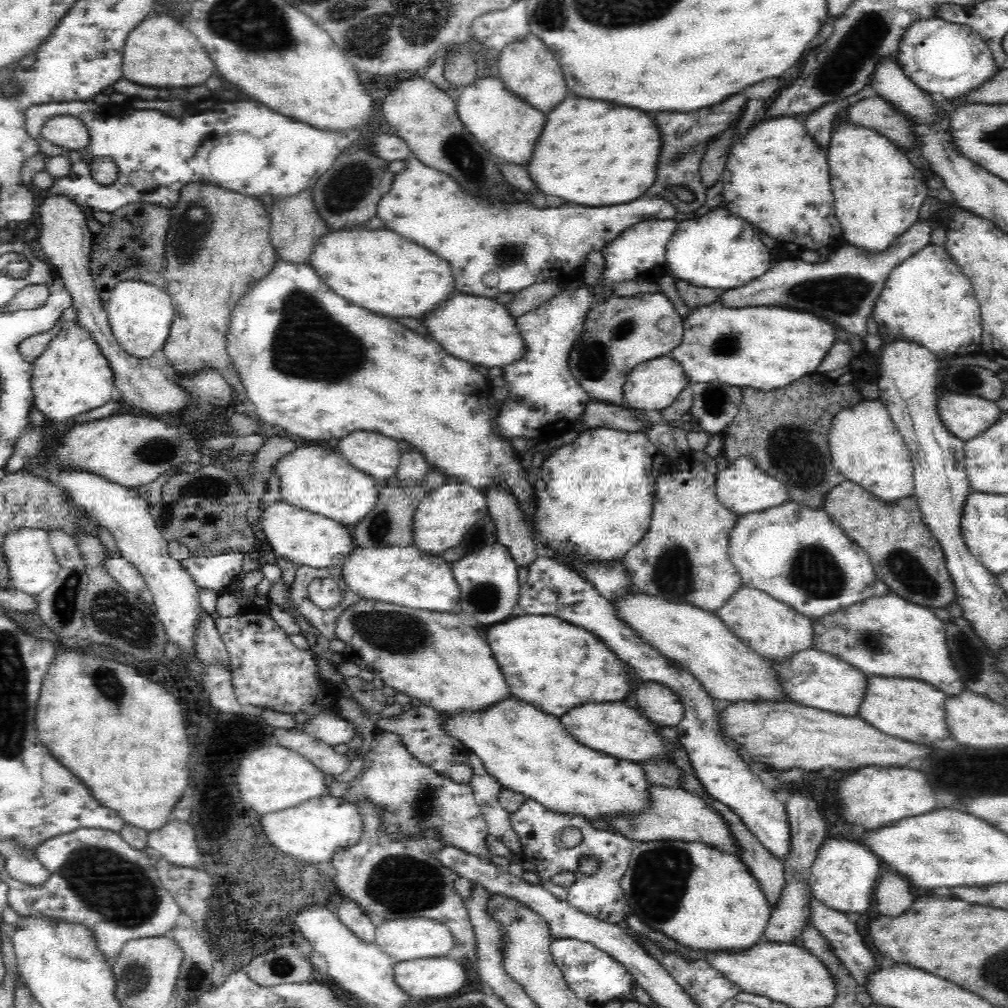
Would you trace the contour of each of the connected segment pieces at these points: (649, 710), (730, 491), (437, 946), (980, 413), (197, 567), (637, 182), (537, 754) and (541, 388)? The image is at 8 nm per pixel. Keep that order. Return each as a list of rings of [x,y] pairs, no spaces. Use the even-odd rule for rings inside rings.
[[[638,680],[634,696],[647,718],[658,725],[675,727],[683,719],[679,696],[664,685]]]
[[[750,456],[735,458],[728,467],[718,470],[714,490],[716,498],[737,515],[766,510],[786,500],[786,488],[778,480],[762,472]]]
[[[397,918],[384,920],[374,930],[375,943],[395,962],[404,962],[418,958],[440,958],[451,952],[454,946],[453,936],[448,927],[427,918]]]
[[[946,392],[937,398],[935,412],[944,429],[966,443],[998,418],[999,408],[972,394]]]
[[[244,553],[191,556],[181,560],[181,565],[191,574],[198,587],[218,593],[242,569],[243,558]]]
[[[566,98],[546,114],[546,126],[534,144],[526,172],[544,196],[556,196],[580,206],[616,206],[640,198],[652,186],[656,156],[658,132],[646,114],[638,114],[638,110],[622,110],[622,106],[610,106],[610,102]]]
[[[513,694],[474,710],[438,710],[435,720],[442,733],[476,754],[488,775],[503,788],[537,800],[552,811],[584,814],[592,819],[643,806],[642,792],[648,783],[638,763],[617,760],[579,744],[566,733],[557,716]]]
[[[584,285],[575,291],[561,291],[554,300],[514,319],[515,333],[522,340],[523,352],[514,362],[500,367],[510,392],[497,414],[497,429],[506,440],[526,438],[548,442],[560,438],[575,424],[585,422],[585,412],[593,401],[572,376],[570,351],[583,332],[589,306],[589,292]],[[517,397],[526,402],[520,403]],[[531,404],[538,408],[532,409]]]

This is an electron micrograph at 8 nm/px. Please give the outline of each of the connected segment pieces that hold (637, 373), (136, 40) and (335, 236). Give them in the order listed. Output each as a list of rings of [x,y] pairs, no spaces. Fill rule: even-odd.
[[[664,355],[646,362],[639,362],[634,368],[630,368],[630,372],[624,378],[622,384],[623,407],[659,412],[674,403],[678,394],[682,392],[682,388],[689,381],[683,366],[672,357]]]
[[[165,13],[146,15],[129,33],[123,46],[123,77],[134,84],[181,87],[204,84],[215,66],[198,39],[182,23]]]
[[[362,225],[332,227],[315,239],[306,260],[335,294],[378,314],[418,318],[454,290],[446,262],[394,230],[368,230]]]

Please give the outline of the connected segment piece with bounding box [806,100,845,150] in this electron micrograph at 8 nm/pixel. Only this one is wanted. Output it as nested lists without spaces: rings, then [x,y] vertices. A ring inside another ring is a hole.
[[[843,100],[836,103],[828,103],[807,114],[806,130],[812,138],[812,142],[824,150],[830,142],[830,122],[834,122],[841,107],[845,107]]]

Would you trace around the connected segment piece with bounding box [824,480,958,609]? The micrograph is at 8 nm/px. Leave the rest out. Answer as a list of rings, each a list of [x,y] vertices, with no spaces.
[[[844,480],[826,495],[824,510],[831,521],[868,554],[874,577],[882,580],[890,592],[928,609],[947,609],[956,602],[957,583],[950,574],[945,551],[923,521],[915,495],[885,503],[866,489]]]

